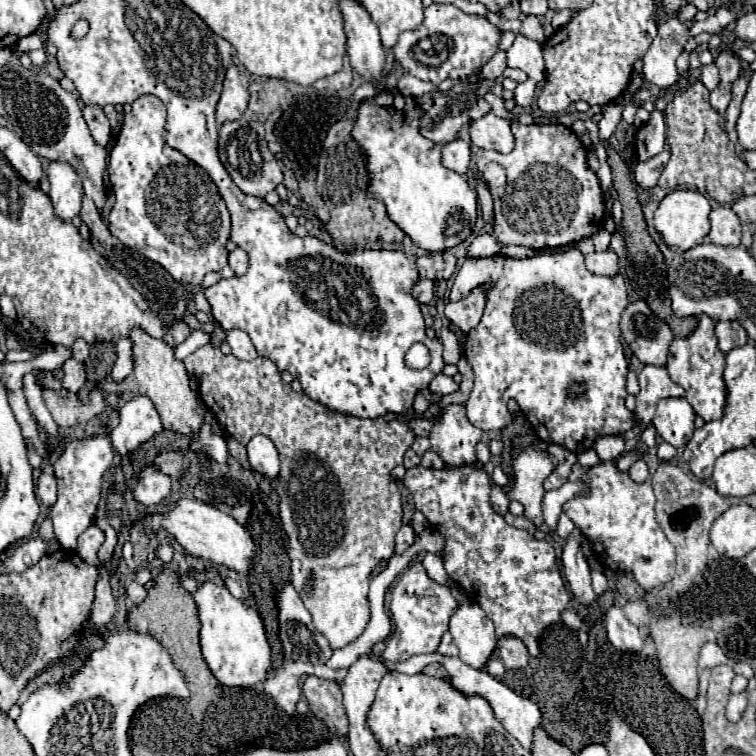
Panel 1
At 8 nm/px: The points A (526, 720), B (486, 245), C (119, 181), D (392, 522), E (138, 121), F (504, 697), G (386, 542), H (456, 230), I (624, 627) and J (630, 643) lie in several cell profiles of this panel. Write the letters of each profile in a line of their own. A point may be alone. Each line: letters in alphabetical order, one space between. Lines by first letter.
A F
B
C E
D G
H
I J

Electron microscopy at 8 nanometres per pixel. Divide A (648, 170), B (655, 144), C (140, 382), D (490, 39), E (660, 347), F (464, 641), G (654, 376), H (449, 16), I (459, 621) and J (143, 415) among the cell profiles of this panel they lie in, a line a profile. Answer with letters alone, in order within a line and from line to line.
A
B
C
D H
E
F I
G
J

